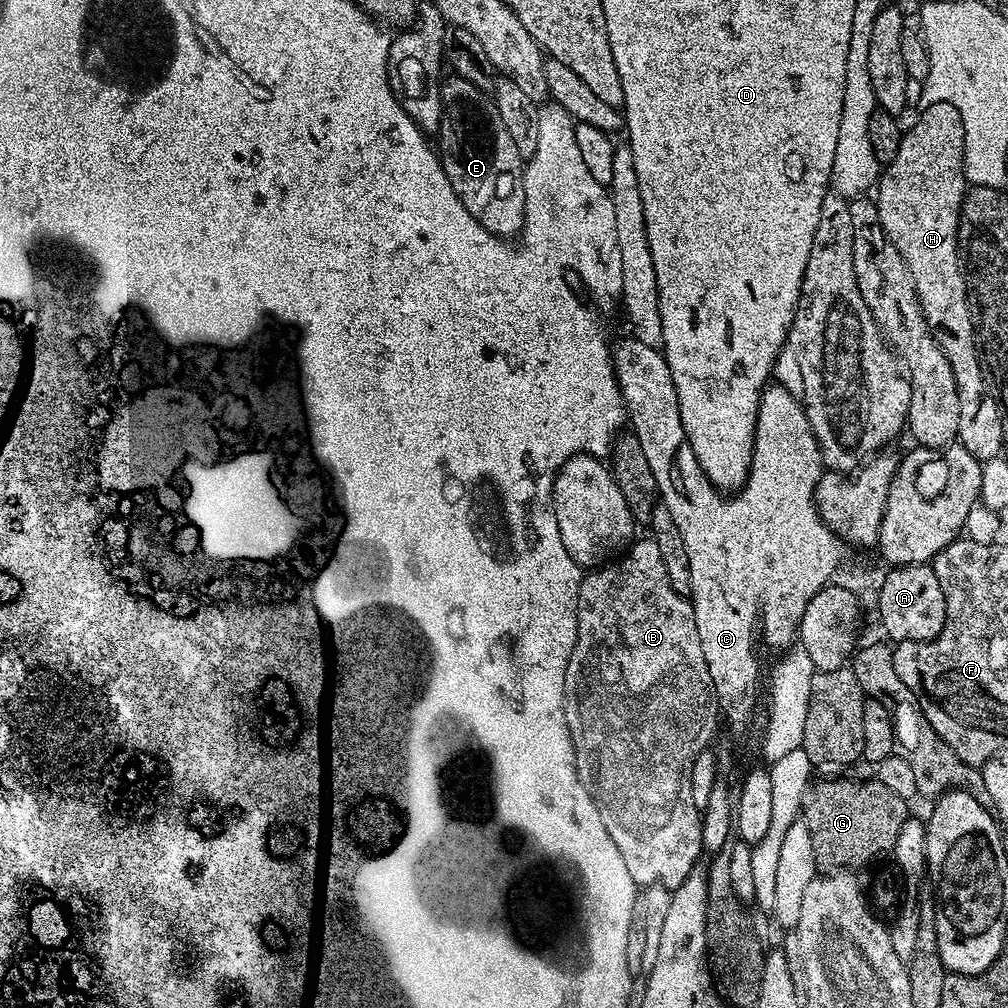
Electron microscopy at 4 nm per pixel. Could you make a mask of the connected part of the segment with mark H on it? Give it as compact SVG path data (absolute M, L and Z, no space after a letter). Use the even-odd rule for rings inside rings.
M950 102L926 104L919 110L920 117L913 122L912 129L901 135L898 154L883 169L874 203L886 238L890 238L898 254L902 254L914 278L924 317L929 325L944 328L942 347L950 362L950 370L954 370L958 394L962 398L980 396L984 392L986 372L982 367L982 353L976 338L974 312L970 307L958 242L960 207L966 191L966 130L962 114Z

